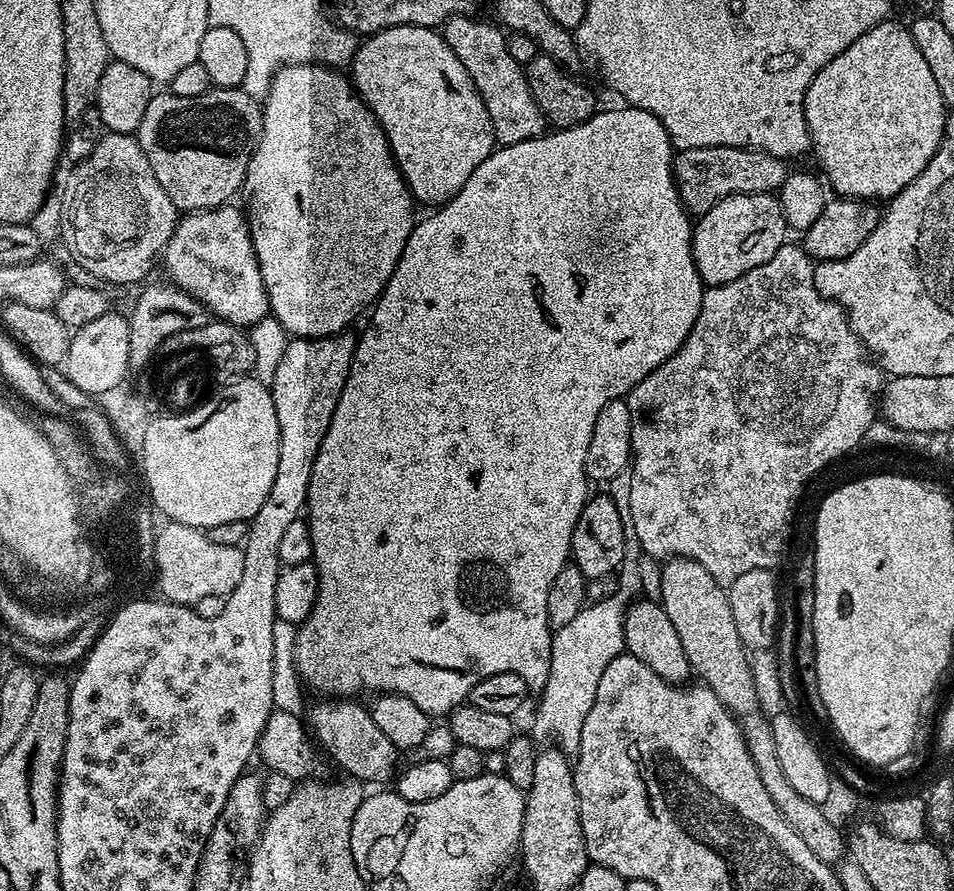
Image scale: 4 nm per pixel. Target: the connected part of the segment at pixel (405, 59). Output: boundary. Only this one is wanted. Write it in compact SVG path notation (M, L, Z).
M403 24L393 28L384 28L380 32L373 32L365 40L368 41L365 44L363 41L357 47L356 57L350 65L352 87L356 95L363 100L364 105L372 111L374 118L382 126L382 130L388 139L388 145L392 147L392 156L396 159L396 165L400 167L401 174L404 175L404 181L408 184L408 190L412 193L413 201L417 205L432 204L431 206L439 206L445 204L448 200L453 200L458 194L458 190L462 190L462 186L466 186L470 174L474 174L474 170L478 170L480 163L490 155L498 144L496 136L492 133L490 114L486 114L486 106L482 102L474 82L470 78L470 74L466 74L466 66L462 66L462 62L458 62L458 54L454 54L454 50L450 50L450 46L446 46L443 35L439 31L430 28Z

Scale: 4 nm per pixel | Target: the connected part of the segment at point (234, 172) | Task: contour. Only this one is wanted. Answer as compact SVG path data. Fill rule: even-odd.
M213 86L198 98L178 98L178 94L164 90L150 98L134 135L162 190L170 194L176 209L187 214L221 208L243 189L263 121L261 101L246 94L243 87Z

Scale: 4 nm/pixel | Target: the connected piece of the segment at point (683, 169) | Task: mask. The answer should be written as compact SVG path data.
M702 146L681 148L672 158L672 176L680 192L680 201L693 217L706 215L722 198L747 192L775 193L788 177L790 168L785 161L754 148Z

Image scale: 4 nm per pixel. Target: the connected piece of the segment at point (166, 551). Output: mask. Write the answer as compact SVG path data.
M165 523L165 528L159 529L156 537L156 552L154 561L156 568L160 571L160 592L163 599L185 606L195 606L198 598L207 598L209 594L218 594L227 598L238 586L242 579L242 566L244 565L244 554L240 548L234 546L218 546L218 542L210 542L207 531L191 528L185 524Z

